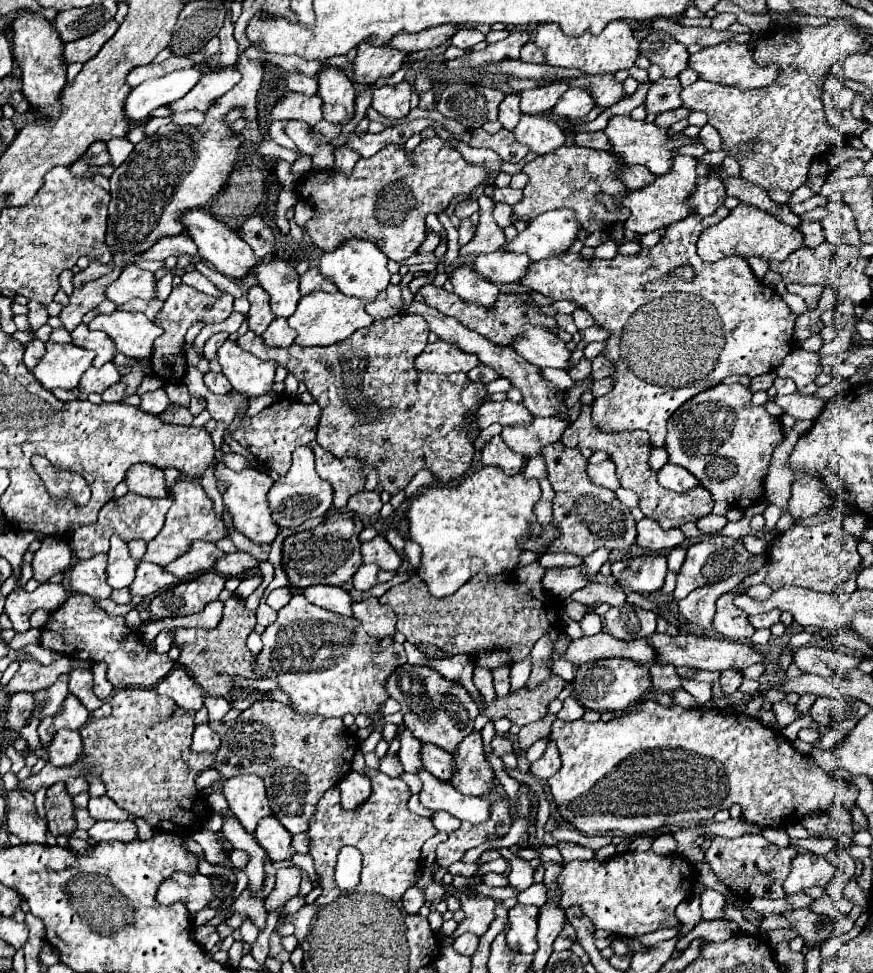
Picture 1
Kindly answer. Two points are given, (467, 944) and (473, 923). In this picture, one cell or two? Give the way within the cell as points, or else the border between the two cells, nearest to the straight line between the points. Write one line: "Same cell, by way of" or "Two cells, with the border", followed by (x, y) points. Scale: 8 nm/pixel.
Two cells, with the border (454, 939), (466, 933), (473, 933), (480, 937)

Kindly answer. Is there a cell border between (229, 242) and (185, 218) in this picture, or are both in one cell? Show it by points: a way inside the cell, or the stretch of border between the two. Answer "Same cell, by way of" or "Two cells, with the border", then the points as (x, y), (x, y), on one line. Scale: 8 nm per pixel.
Same cell, by way of (231, 238)

